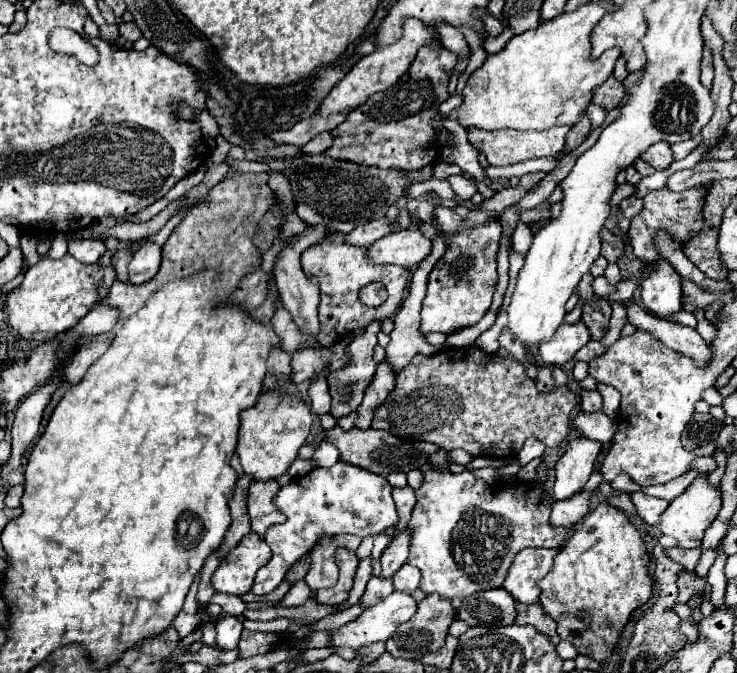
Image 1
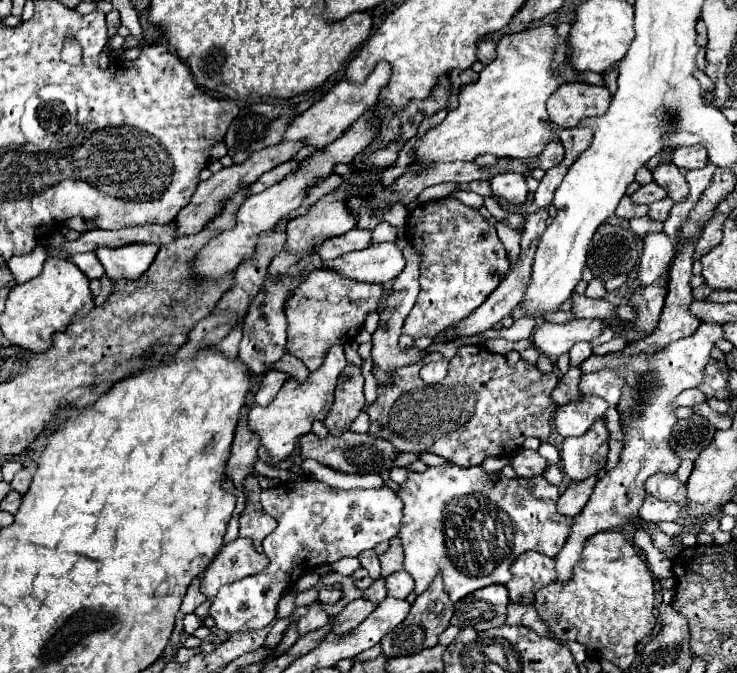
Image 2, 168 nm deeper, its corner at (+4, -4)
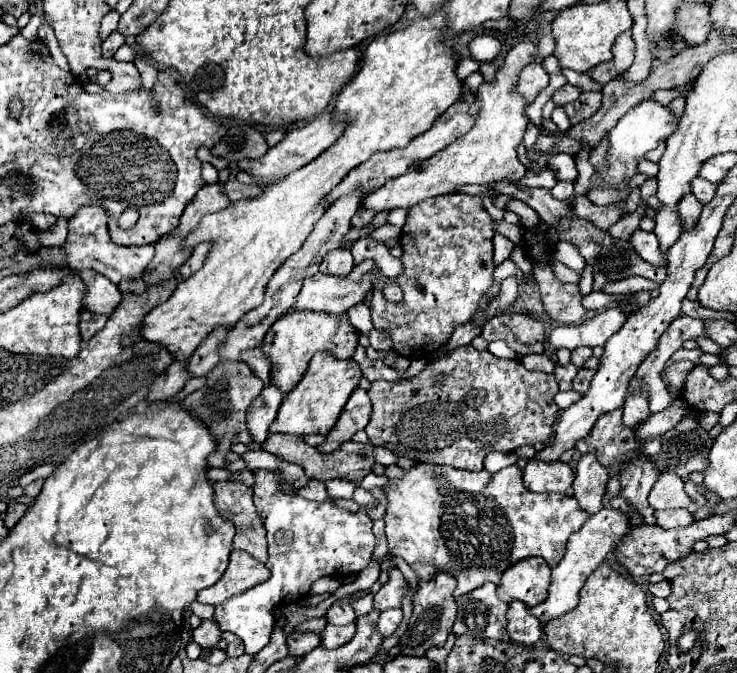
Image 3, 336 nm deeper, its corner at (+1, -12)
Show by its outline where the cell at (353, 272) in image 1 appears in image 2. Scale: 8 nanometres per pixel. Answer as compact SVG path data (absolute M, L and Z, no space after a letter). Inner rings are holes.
M316 268L296 286L286 300L284 314L288 318L288 344L286 352L302 358L310 370L318 370L328 350L336 344L348 344L360 332L368 312L376 312L384 298L380 284L360 284L356 280L344 280L336 272Z

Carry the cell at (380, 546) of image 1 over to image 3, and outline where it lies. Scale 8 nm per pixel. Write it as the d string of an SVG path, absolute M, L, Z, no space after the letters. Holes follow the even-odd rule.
M419 464L409 470L399 480L389 480L385 486L387 494L387 512L385 520L385 534L389 540L389 552L397 558L403 558L417 574L419 580L431 580L435 572L447 572L455 576L457 588L455 598L483 586L485 582L499 584L503 572L529 556L541 556L547 560L551 568L563 560L565 544L569 536L581 528L583 520L589 518L583 512L575 498L567 494L533 494L523 484L523 472L513 464L495 474L481 470L457 470L451 466L433 466L433 464Z

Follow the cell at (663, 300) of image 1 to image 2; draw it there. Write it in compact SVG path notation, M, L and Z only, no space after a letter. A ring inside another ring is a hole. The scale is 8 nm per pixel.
M652 232L644 238L644 252L638 266L640 284L650 284L666 274L674 256L672 240L664 232Z

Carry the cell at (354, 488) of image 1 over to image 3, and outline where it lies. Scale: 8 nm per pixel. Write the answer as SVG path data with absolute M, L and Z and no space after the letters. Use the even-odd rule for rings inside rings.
M255 470L255 478L257 478L255 488L253 488L253 490L255 490L255 506L257 506L259 516L263 516L263 522L265 522L265 528L267 528L267 544L269 544L269 560L267 560L267 568L271 570L271 578L269 578L267 582L263 582L263 584L257 584L255 588L249 588L247 592L239 594L239 596L231 596L231 600L225 600L223 604L215 606L215 616L213 616L213 620L215 620L217 626L219 626L219 630L223 630L223 632L233 632L233 634L237 634L237 636L243 640L243 644L245 644L245 652L247 652L247 654L257 654L257 652L269 642L271 632L263 632L263 630L265 630L265 628L273 628L273 608L277 608L277 606L281 606L281 604L287 604L287 602L297 602L299 598L307 596L311 584L313 584L315 580L323 578L323 576L347 576L347 574L359 574L359 572L369 564L371 554L373 554L373 548L375 548L375 536L373 536L373 532L371 532L373 520L371 520L371 516L369 516L369 510L371 510L371 508L367 508L367 512L349 512L349 510L337 508L331 500L325 500L325 502L311 502L311 500L305 500L305 498L301 498L301 496L289 496L289 494L285 494L285 492L279 490L279 484L277 484L275 476L273 476L271 472L267 472L267 470Z

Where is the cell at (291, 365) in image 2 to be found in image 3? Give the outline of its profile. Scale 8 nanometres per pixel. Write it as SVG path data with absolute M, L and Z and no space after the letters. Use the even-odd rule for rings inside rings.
M255 348L253 352L251 350L245 352L243 360L249 364L249 368L255 376L259 376L265 384L269 384L269 380L271 380L271 360L267 356L263 356L263 352L259 352L259 350L261 348Z

